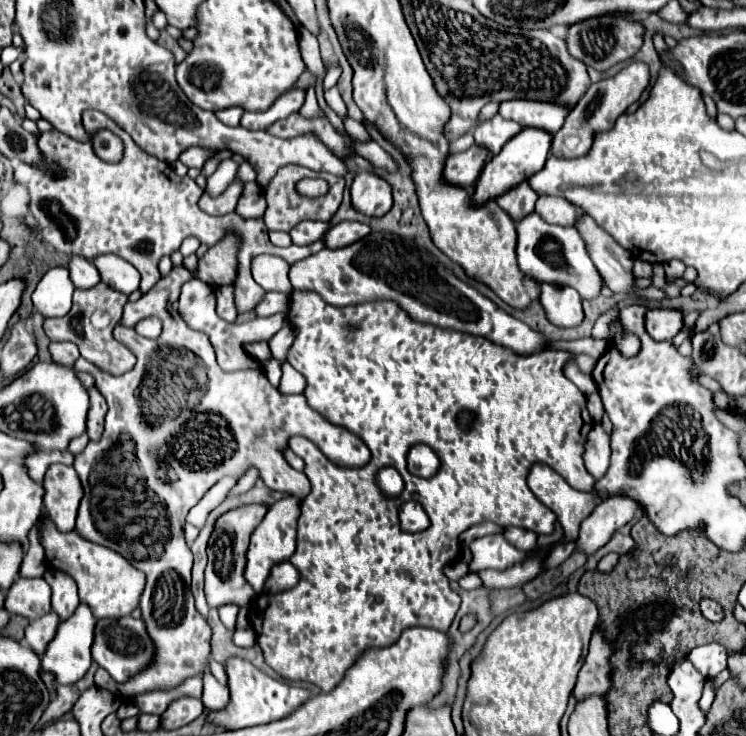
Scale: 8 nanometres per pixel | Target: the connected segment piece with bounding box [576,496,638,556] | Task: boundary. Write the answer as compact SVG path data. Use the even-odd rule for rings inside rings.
M610 496L602 500L594 512L582 520L580 524L580 536L576 540L576 550L584 552L586 556L594 554L598 548L602 548L612 534L628 524L638 510L638 504L624 496Z

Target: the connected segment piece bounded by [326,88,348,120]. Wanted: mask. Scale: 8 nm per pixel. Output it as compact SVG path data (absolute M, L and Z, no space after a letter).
M330 88L330 90L326 90L326 104L342 118L342 120L346 120L348 118L348 112L346 112L346 104L344 104L344 100L342 100L342 96L340 96L340 92L338 92L338 88Z

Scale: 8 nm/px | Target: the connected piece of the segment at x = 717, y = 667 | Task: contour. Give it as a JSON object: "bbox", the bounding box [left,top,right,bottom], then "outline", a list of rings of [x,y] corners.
{"bbox":[686,644,728,678],"outline":[[[704,644],[688,652],[686,656],[694,668],[704,676],[704,678],[714,678],[726,668],[726,658],[728,652],[722,644]]]}

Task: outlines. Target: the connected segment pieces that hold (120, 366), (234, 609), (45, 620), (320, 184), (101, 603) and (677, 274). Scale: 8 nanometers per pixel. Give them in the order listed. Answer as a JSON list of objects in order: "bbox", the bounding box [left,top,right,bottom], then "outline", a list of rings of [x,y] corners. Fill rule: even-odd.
[{"bbox":[44,282,136,376],"outline":[[[102,282],[96,284],[94,288],[88,288],[88,290],[76,290],[76,292],[74,292],[72,310],[70,310],[66,316],[62,316],[62,318],[46,318],[46,320],[44,320],[44,332],[46,332],[46,336],[48,336],[50,340],[54,340],[54,342],[60,342],[60,340],[64,340],[64,342],[76,342],[78,348],[80,348],[80,354],[82,354],[88,362],[96,364],[98,368],[102,368],[102,370],[106,370],[106,372],[110,372],[110,374],[116,374],[116,376],[118,376],[118,374],[124,374],[124,372],[128,372],[128,370],[134,366],[136,358],[134,358],[134,354],[132,354],[128,348],[120,346],[120,344],[112,338],[112,330],[114,330],[114,326],[120,322],[122,310],[124,310],[126,302],[128,302],[128,298],[126,298],[122,292],[116,292],[116,290],[112,290],[110,286],[106,286],[106,284],[102,284]],[[94,312],[104,312],[104,314],[108,314],[108,316],[110,316],[108,326],[98,328],[98,326],[92,322]]]},{"bbox":[220,606,238,630],"outline":[[[222,606],[220,608],[220,620],[228,630],[234,630],[236,626],[236,614],[238,614],[238,606]]]},{"bbox":[26,612,58,656],"outline":[[[48,612],[46,616],[34,620],[28,624],[26,628],[26,640],[30,644],[30,648],[34,648],[40,656],[44,654],[48,642],[54,638],[56,628],[58,628],[58,616],[54,616],[54,612]]]},{"bbox":[298,180,326,196],"outline":[[[302,180],[298,182],[298,192],[302,192],[304,196],[320,196],[326,194],[326,182],[324,180]]]},{"bbox":[42,518,146,618],"outline":[[[46,518],[42,530],[42,544],[46,550],[46,558],[50,558],[50,564],[76,580],[80,602],[88,604],[96,618],[122,618],[138,608],[146,576],[130,562],[126,562],[126,558],[122,558],[118,552],[82,540],[74,530],[62,534],[56,530],[50,518]]]},{"bbox":[666,260,686,284],"outline":[[[670,260],[670,264],[666,264],[666,284],[672,284],[674,280],[682,278],[686,266],[680,260]]]}]

